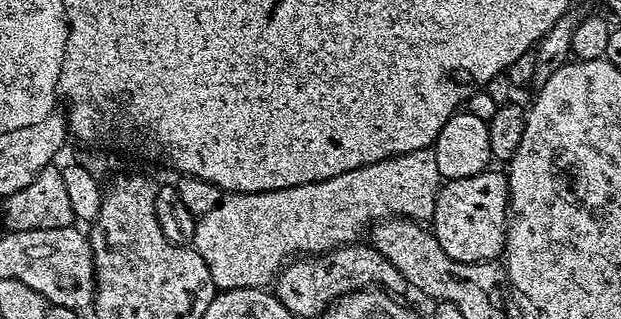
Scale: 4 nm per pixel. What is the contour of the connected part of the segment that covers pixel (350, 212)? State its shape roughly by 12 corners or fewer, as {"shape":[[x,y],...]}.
{"shape":[[428,148],[329,180],[228,193],[193,249],[219,290],[266,287],[288,260],[426,223]]}

